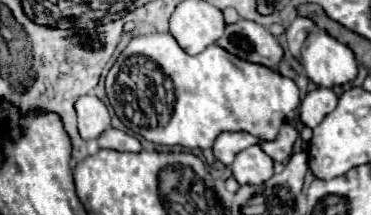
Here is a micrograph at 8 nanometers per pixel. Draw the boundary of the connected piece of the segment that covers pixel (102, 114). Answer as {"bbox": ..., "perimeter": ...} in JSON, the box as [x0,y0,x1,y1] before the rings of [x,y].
{"bbox":[76,95,110,139],"perimeter":[[[84,95],[76,101],[78,129],[82,139],[98,139],[110,125],[110,115],[106,105],[96,95]]]}

